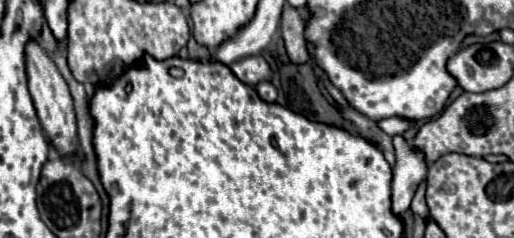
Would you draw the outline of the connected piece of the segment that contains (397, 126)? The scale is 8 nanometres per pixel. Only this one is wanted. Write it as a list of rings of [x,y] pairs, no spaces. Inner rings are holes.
[[[387,117],[383,121],[377,121],[377,125],[387,133],[387,135],[401,135],[405,129],[409,129],[409,121],[401,117]]]

